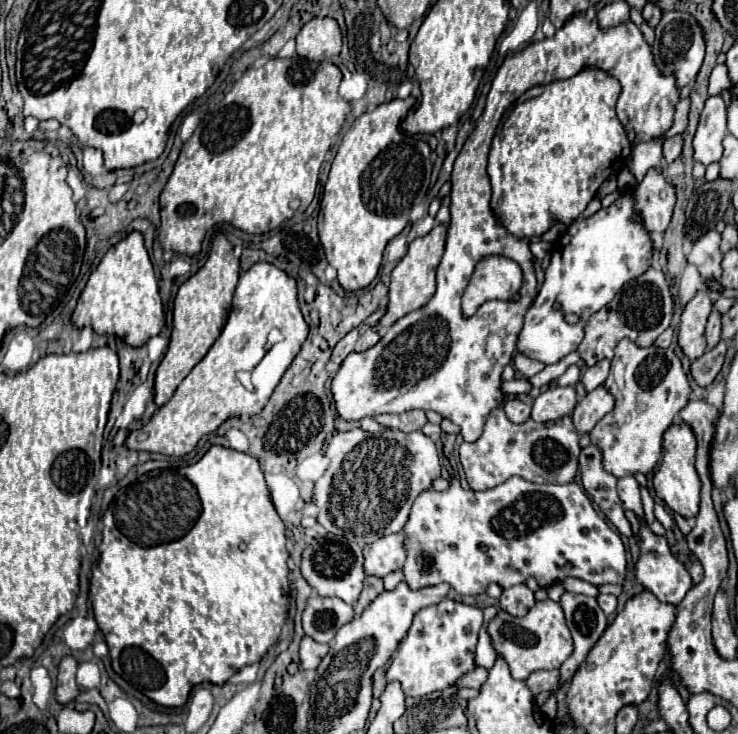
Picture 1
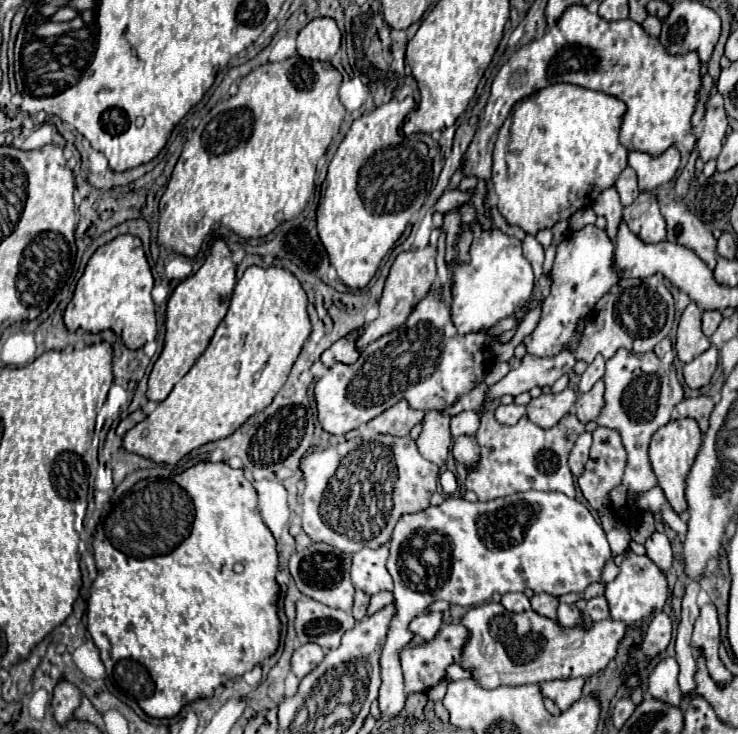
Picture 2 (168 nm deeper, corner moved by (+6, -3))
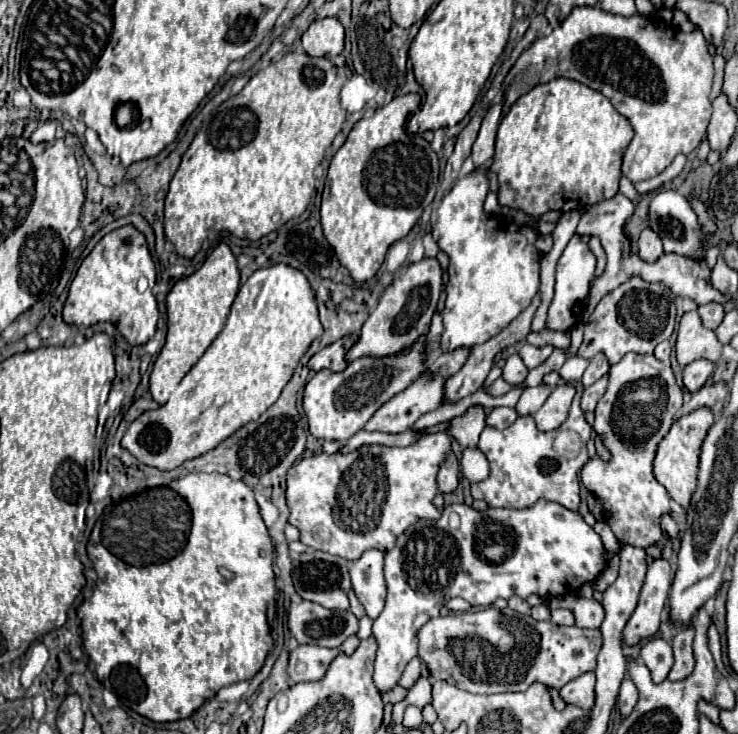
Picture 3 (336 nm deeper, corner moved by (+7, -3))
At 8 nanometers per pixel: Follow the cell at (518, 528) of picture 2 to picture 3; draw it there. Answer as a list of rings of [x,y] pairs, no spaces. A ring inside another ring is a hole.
[[[539,499],[535,505],[531,507],[525,507],[525,509],[509,509],[509,507],[489,507],[487,511],[477,511],[465,503],[459,503],[459,505],[449,505],[441,511],[441,517],[439,519],[419,519],[417,523],[413,523],[407,531],[403,531],[403,535],[399,535],[395,547],[391,551],[385,553],[385,581],[387,581],[387,601],[385,601],[385,609],[381,611],[381,617],[375,619],[373,623],[373,635],[377,639],[377,659],[375,659],[375,673],[373,673],[373,681],[375,681],[375,687],[379,689],[379,693],[387,693],[391,691],[399,679],[401,679],[401,673],[405,669],[405,665],[417,657],[417,633],[419,629],[429,621],[429,619],[435,619],[439,617],[439,611],[441,607],[447,603],[449,599],[449,589],[455,589],[455,597],[463,597],[465,601],[469,601],[473,607],[487,607],[487,605],[493,605],[493,601],[497,597],[503,597],[503,599],[509,599],[511,595],[519,595],[523,599],[527,599],[531,593],[539,595],[539,597],[545,597],[545,599],[553,599],[553,597],[561,597],[561,595],[573,595],[577,593],[585,583],[595,583],[597,577],[603,573],[605,569],[605,547],[603,547],[603,541],[601,537],[595,533],[593,527],[589,527],[585,523],[585,519],[581,517],[579,511],[571,511],[571,509],[565,509],[563,505],[559,503],[551,503],[551,501],[545,501],[545,499]],[[451,513],[457,513],[459,515],[459,523],[451,523],[449,515]]]

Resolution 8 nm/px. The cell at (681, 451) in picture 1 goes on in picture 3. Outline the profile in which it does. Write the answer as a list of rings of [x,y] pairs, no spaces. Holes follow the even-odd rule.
[[[701,407],[689,415],[683,415],[681,419],[677,419],[669,433],[661,439],[659,447],[657,447],[657,455],[653,461],[653,473],[655,479],[667,489],[667,493],[671,495],[673,501],[677,501],[681,507],[689,507],[691,495],[695,491],[697,485],[697,463],[699,463],[699,453],[701,453],[701,443],[709,431],[709,427],[713,425],[713,415],[707,407]]]

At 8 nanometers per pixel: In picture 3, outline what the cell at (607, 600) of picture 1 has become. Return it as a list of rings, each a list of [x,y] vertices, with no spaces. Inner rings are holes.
[[[553,597],[549,600],[551,610],[567,608],[573,611],[579,627],[591,627],[597,629],[603,623],[603,605],[595,599],[583,599],[583,597]]]

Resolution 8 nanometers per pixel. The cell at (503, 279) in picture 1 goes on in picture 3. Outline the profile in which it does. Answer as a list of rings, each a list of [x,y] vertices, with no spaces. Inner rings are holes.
[[[481,169],[459,179],[431,215],[433,239],[449,255],[449,283],[443,309],[445,331],[441,349],[453,351],[461,345],[479,345],[505,329],[539,289],[539,259],[535,249],[537,231],[531,225],[497,221],[483,211],[489,181]]]

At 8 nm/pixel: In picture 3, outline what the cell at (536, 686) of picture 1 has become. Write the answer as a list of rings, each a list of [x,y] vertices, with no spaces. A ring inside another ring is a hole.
[[[583,673],[581,677],[569,681],[565,687],[559,689],[559,695],[565,703],[577,705],[581,709],[591,709],[593,701],[595,701],[595,693],[593,693],[593,685],[595,685],[595,675],[593,673]]]

